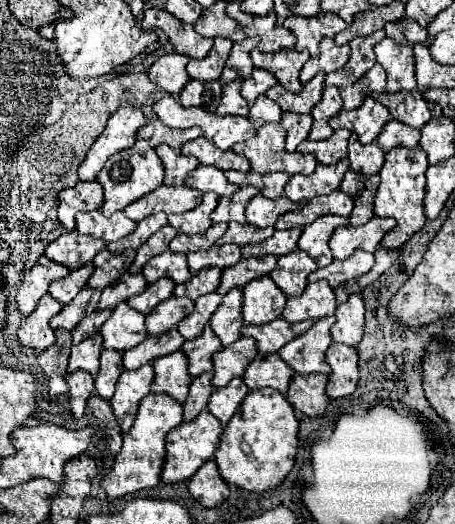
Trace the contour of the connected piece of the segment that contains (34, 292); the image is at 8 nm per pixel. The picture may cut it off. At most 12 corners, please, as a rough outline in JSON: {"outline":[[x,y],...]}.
{"outline":[[40,256],[18,288],[18,308],[32,314],[48,286],[70,270]]}

